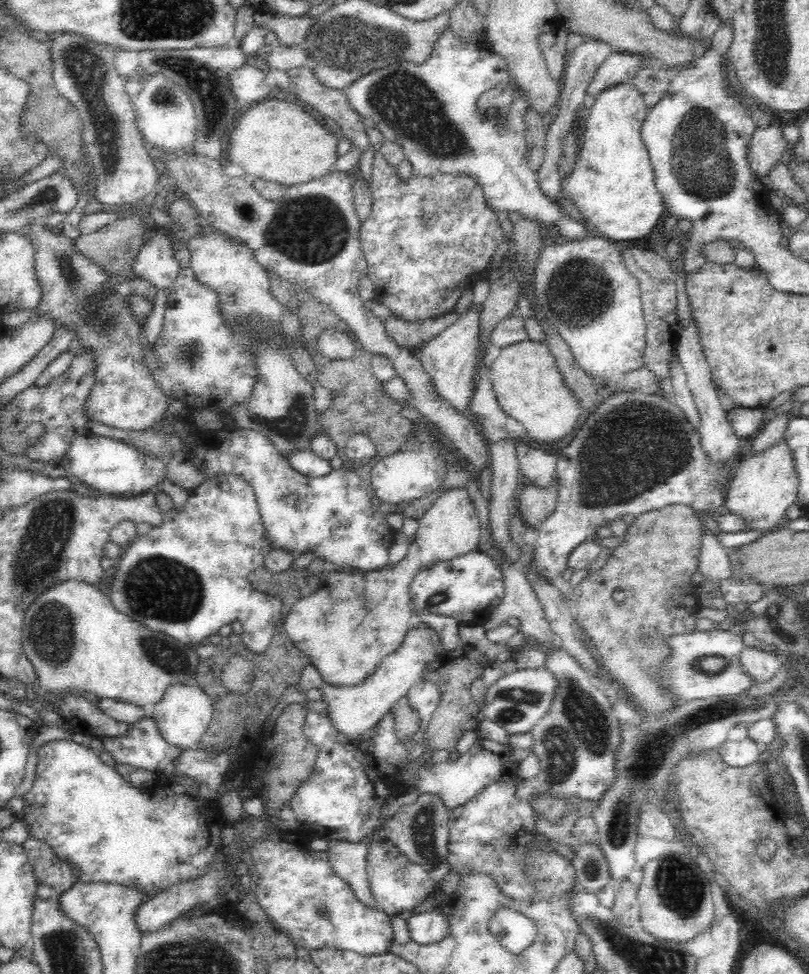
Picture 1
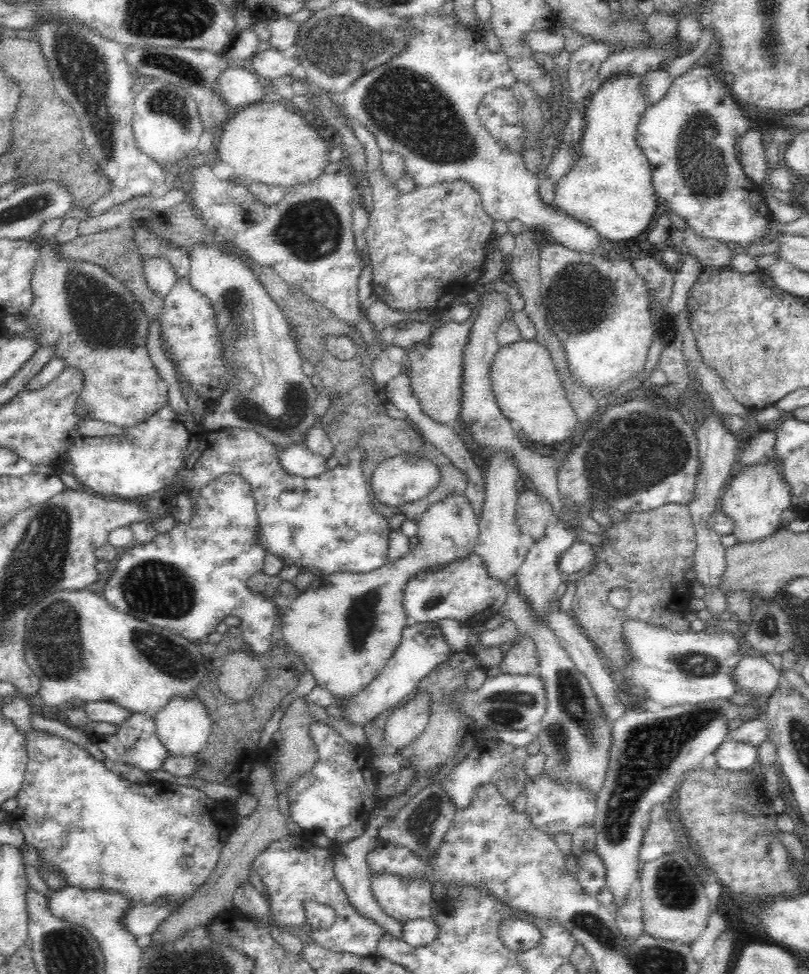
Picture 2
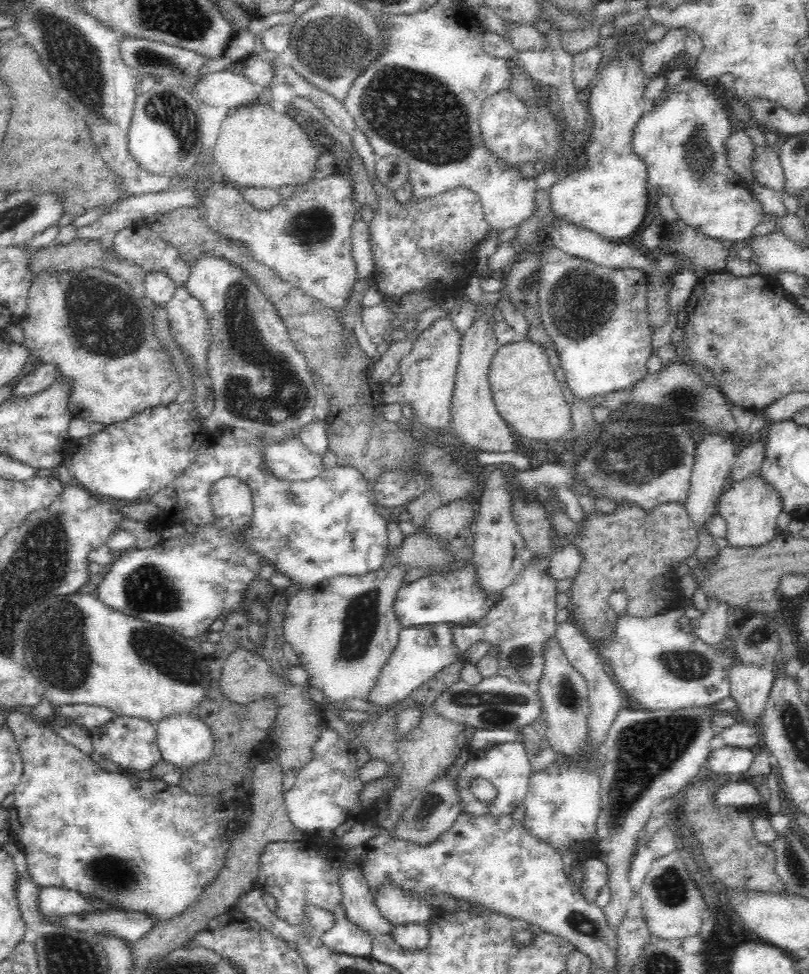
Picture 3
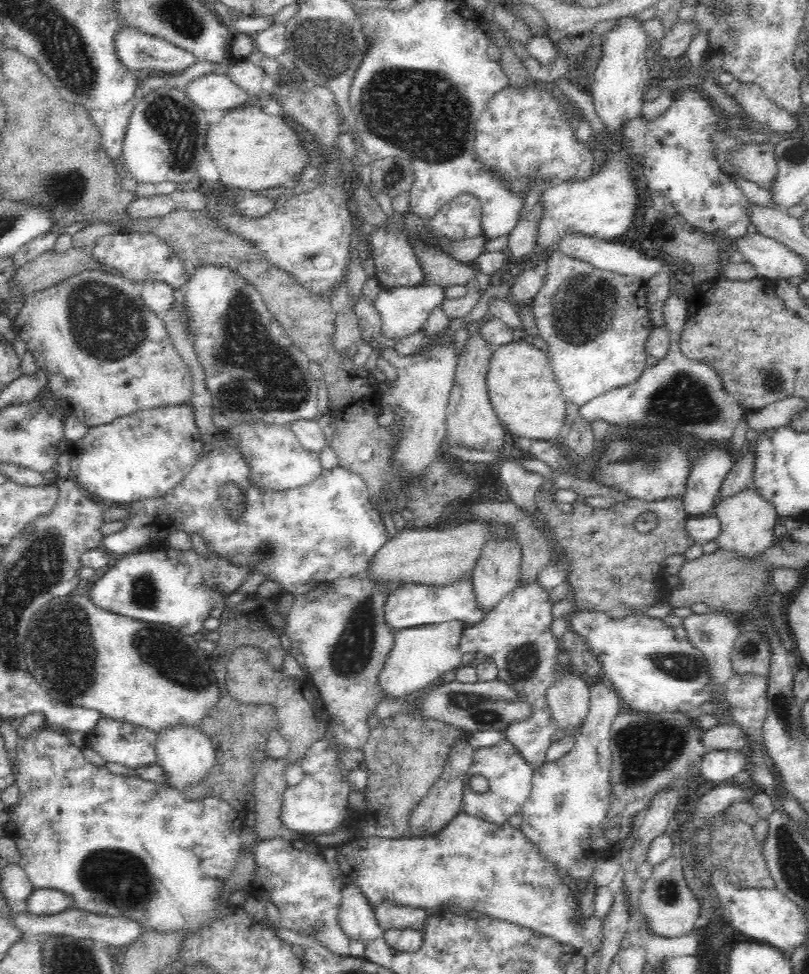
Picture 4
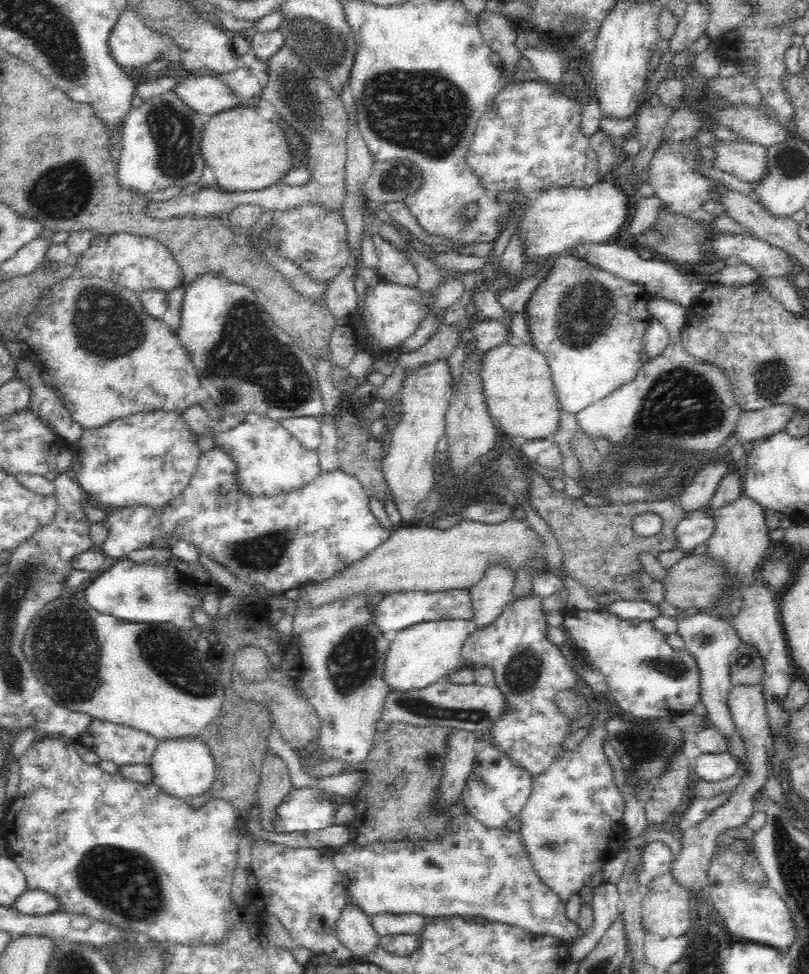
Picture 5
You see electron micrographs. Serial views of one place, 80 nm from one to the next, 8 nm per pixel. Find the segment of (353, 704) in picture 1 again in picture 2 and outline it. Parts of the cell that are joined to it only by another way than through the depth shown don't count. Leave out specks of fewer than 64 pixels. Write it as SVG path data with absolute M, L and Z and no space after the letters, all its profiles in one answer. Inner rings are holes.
M435 621L410 623L402 630L402 640L394 654L386 661L378 676L366 685L366 688L354 694L344 693L344 696L335 696L342 710L342 718L339 719L350 726L366 727L379 715L392 711L402 698L411 696L418 689L419 683L436 665L445 661L450 652L450 647L446 644Z

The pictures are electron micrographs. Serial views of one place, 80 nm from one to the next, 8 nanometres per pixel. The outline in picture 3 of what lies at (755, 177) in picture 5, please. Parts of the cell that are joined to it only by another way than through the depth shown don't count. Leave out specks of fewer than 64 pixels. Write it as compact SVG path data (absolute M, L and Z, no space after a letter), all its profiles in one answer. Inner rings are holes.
M776 145L756 149L754 171L756 171L756 181L762 186L774 189L776 192L784 191L786 175Z

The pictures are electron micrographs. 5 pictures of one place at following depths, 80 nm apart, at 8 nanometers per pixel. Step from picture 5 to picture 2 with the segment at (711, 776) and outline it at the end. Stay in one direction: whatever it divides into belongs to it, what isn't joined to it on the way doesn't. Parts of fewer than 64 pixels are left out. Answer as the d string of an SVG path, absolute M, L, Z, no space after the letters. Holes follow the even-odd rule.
M728 738L714 752L716 764L727 770L746 770L758 762L758 747L751 742Z

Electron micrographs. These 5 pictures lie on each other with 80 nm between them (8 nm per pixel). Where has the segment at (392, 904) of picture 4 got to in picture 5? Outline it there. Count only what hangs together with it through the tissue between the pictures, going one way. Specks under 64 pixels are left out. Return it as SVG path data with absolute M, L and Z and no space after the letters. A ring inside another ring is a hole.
M380 911L370 918L378 935L420 934L424 928L426 916L418 913L395 913Z

